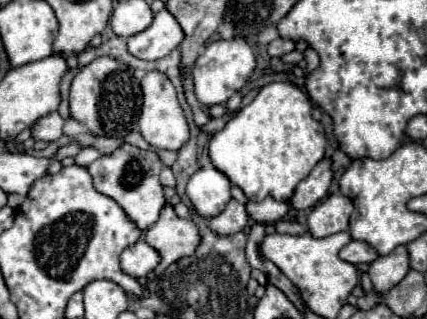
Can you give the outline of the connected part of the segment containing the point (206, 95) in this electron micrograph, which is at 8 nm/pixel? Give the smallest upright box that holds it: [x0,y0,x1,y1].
[193,37,255,107]

